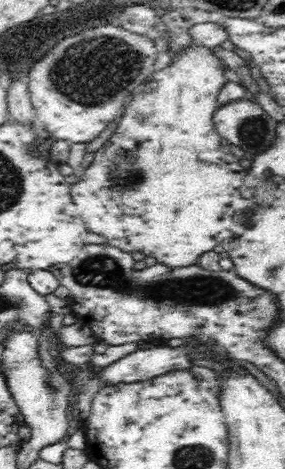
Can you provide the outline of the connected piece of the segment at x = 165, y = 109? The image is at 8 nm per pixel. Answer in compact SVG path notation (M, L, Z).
M193 44L181 55L173 56L172 63L168 67L155 71L143 87L145 90L137 92L129 99L121 119L118 120L116 131L101 148L95 151L93 162L79 175L79 181L71 185L70 195L79 208L82 222L89 232L101 235L107 239L106 244L123 249L127 254L141 252L146 257L155 258L157 263L174 269L199 265L203 253L220 249L225 241L240 236L247 228L247 224L252 223L255 208L251 206L255 205L252 200L239 196L239 188L243 186L246 169L239 164L239 159L229 151L228 146L221 143L223 137L214 128L212 119L213 112L219 108L218 97L221 87L228 81L223 75L225 67L225 64L211 53L211 49Z

